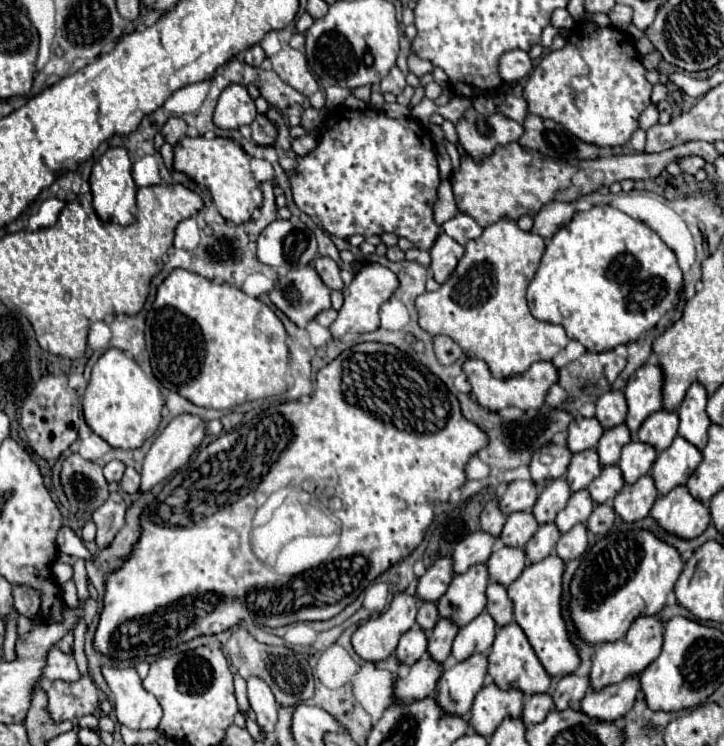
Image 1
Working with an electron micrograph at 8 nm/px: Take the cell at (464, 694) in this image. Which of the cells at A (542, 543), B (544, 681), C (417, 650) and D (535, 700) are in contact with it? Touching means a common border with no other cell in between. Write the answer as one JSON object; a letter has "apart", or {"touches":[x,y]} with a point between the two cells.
{"A":"apart","B":{"touches":[487,665]},"C":"apart","D":"apart"}

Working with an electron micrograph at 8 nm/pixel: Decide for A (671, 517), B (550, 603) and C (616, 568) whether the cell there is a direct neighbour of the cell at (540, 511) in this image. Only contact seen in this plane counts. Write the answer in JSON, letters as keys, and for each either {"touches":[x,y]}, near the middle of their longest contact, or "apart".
{"A":"apart","B":"apart","C":"apart"}

